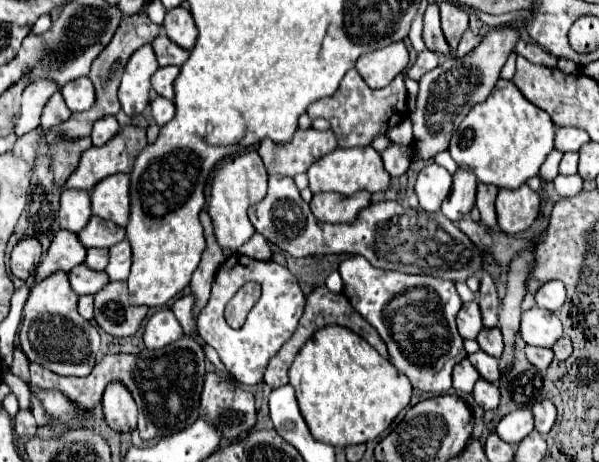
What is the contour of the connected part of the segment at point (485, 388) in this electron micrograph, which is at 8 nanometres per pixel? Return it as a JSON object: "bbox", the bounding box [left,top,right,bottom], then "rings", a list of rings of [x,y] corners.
{"bbox":[472,379,500,411],"rings":[[[478,379],[478,381],[476,381],[472,395],[474,395],[474,401],[476,401],[484,411],[496,409],[498,403],[500,403],[500,389],[496,387],[496,383],[488,383],[486,379]]]}

